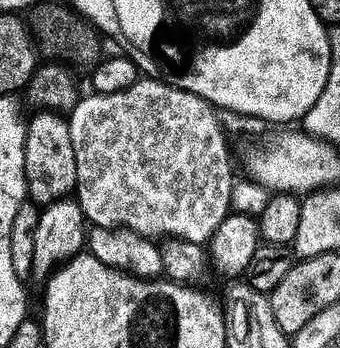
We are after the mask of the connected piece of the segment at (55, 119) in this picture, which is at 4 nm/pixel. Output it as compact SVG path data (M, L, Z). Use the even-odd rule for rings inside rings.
M37 111L36 117L27 121L26 182L31 203L47 206L69 199L78 182L78 158L74 158L74 138L70 138L67 119L56 111Z

